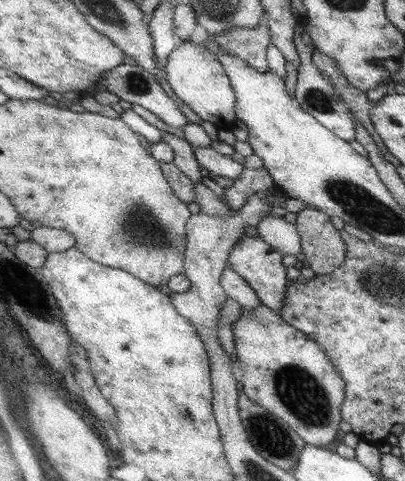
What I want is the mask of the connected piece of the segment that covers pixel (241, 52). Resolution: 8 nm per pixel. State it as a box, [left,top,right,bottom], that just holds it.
[212,21,272,72]

